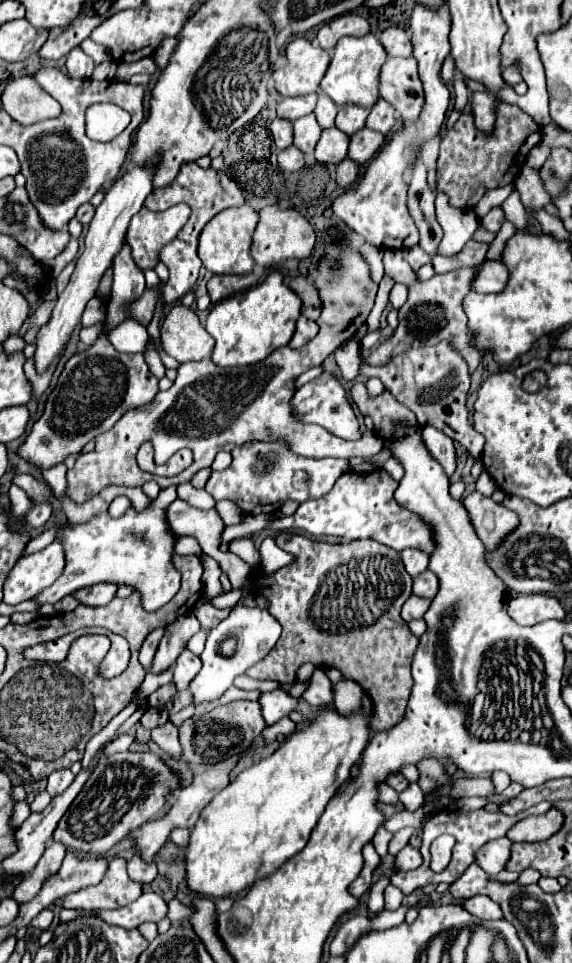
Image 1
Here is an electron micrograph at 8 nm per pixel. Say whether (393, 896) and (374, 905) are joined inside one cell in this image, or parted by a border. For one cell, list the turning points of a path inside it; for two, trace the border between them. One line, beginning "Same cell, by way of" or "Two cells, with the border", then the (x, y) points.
Two cells, with the border (384, 910), (384, 890), (386, 889), (386, 886), (388, 886), (390, 883)

